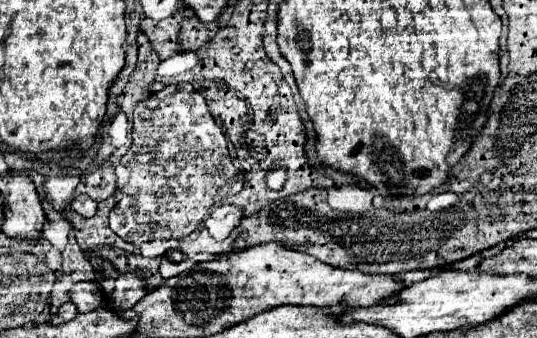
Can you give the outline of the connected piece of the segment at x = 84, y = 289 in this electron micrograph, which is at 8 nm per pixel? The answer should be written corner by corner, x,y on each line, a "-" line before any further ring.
79,282
71,290
71,302
77,306
79,312
91,312
103,302
103,290
99,282

